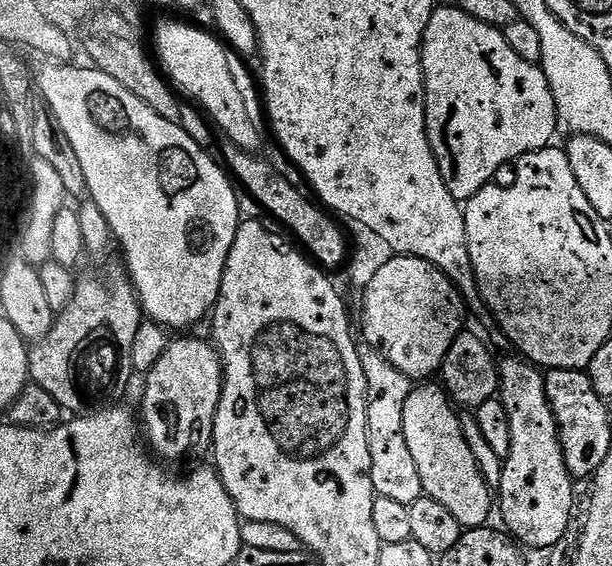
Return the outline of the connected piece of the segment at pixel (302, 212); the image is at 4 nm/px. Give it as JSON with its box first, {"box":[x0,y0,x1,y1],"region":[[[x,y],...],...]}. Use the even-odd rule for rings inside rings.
{"box":[215,135,346,271],"region":[[[224,135],[218,136],[215,141],[215,148],[216,147],[218,151],[221,152],[221,155],[219,154],[220,160],[223,162],[224,168],[231,174],[232,180],[236,182],[241,189],[242,187],[245,188],[244,196],[248,198],[248,200],[257,203],[262,214],[264,214],[270,222],[278,221],[278,223],[282,225],[280,228],[284,230],[318,266],[333,271],[336,265],[342,264],[341,266],[344,266],[346,264],[346,230],[344,228],[341,230],[340,227],[336,225],[338,222],[334,220],[320,204],[314,203],[312,200],[309,202],[275,166],[268,165],[265,161],[260,161],[260,159],[257,158],[258,154],[256,152],[241,149],[231,138]]]}

